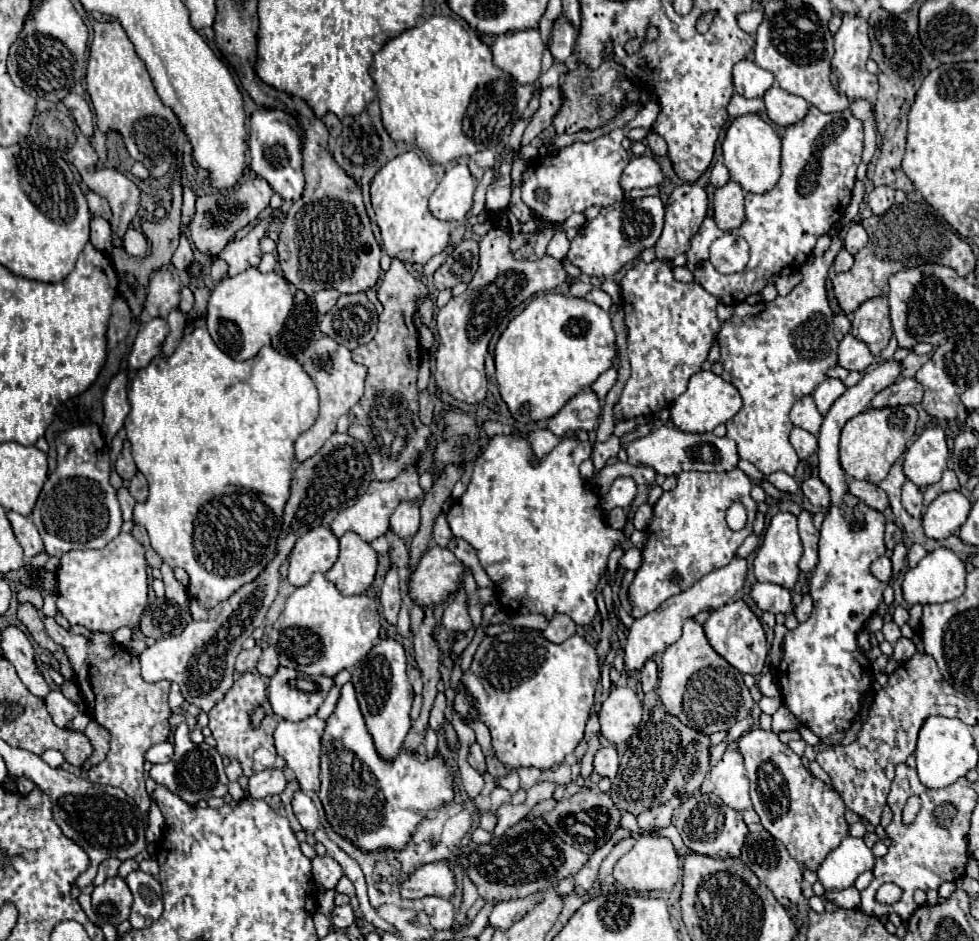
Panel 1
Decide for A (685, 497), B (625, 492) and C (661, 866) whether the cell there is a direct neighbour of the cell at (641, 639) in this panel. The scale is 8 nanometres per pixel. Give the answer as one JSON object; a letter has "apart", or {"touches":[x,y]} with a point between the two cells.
{"A":{"touches":[686,586]},"B":"apart","C":"apart"}

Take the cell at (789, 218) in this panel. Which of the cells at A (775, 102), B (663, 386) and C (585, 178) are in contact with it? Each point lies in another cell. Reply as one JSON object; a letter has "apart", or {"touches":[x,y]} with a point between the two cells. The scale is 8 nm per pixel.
{"A":{"touches":[798,121]},"B":{"touches":[706,290]},"C":"apart"}

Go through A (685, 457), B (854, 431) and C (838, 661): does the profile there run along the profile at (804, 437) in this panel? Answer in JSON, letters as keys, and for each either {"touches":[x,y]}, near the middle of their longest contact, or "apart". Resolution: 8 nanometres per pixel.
{"A":"apart","B":"apart","C":{"touches":[817,446]}}

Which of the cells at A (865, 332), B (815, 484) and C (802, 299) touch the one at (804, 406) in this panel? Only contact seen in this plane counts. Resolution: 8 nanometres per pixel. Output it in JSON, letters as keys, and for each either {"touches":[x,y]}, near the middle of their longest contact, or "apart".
{"A":"apart","B":"apart","C":{"touches":[792,406]}}

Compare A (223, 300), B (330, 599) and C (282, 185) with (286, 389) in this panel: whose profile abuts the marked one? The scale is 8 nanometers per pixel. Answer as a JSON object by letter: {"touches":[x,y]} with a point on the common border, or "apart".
{"A":{"touches":[224,351]},"B":"apart","C":"apart"}

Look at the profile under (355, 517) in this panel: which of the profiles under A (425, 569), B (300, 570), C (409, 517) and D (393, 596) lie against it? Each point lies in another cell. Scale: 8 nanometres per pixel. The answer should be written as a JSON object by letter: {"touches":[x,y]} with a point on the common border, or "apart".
{"A":"apart","B":{"touches":[333,533]},"C":{"touches":[395,509]},"D":"apart"}

